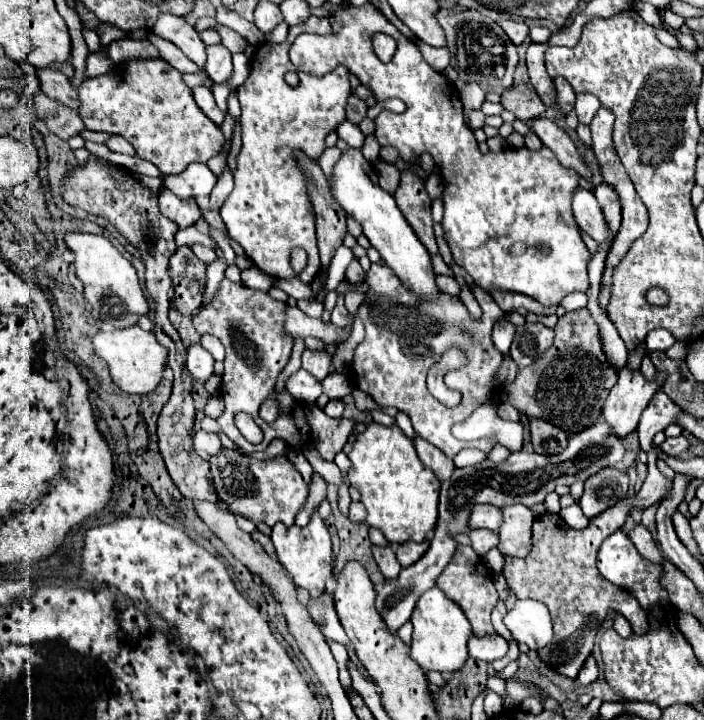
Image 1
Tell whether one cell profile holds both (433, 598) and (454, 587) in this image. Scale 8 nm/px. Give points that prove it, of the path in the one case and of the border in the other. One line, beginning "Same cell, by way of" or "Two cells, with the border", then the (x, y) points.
Two cells, with the border (436, 585), (445, 593), (447, 598), (450, 598), (461, 607), (467, 620), (471, 623), (474, 635)

